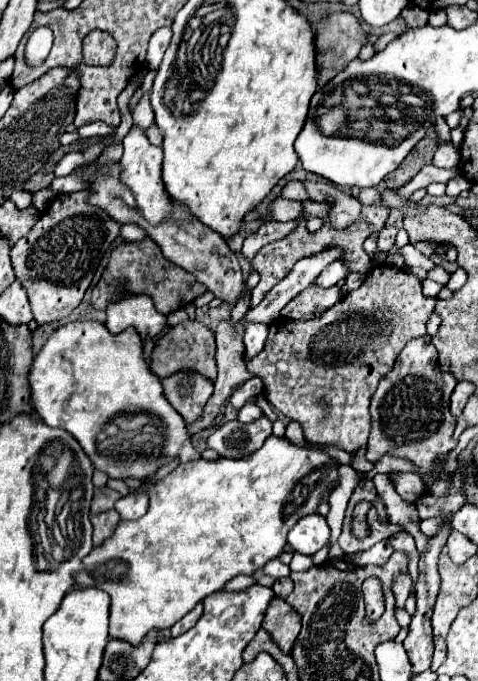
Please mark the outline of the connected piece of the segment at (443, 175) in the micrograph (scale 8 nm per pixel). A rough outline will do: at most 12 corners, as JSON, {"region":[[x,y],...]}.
{"region":[[424,166],[398,194],[410,198],[414,190],[458,176],[458,166],[444,170]]}

